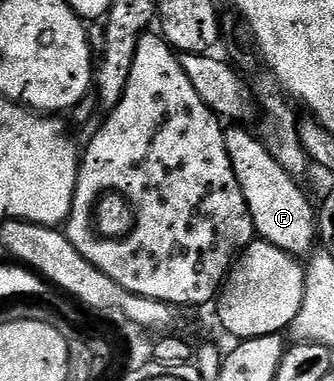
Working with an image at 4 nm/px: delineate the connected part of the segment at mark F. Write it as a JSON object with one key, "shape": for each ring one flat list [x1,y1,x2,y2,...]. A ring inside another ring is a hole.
{"shape":[[244,127,225,128,224,142,230,167,248,204,255,236,294,258,307,258,312,244,315,246,318,241,318,221,313,205,311,207,300,190,299,183,295,181,297,178,287,173,278,163,278,159,274,159,263,140,259,141,254,134,247,133]]}

